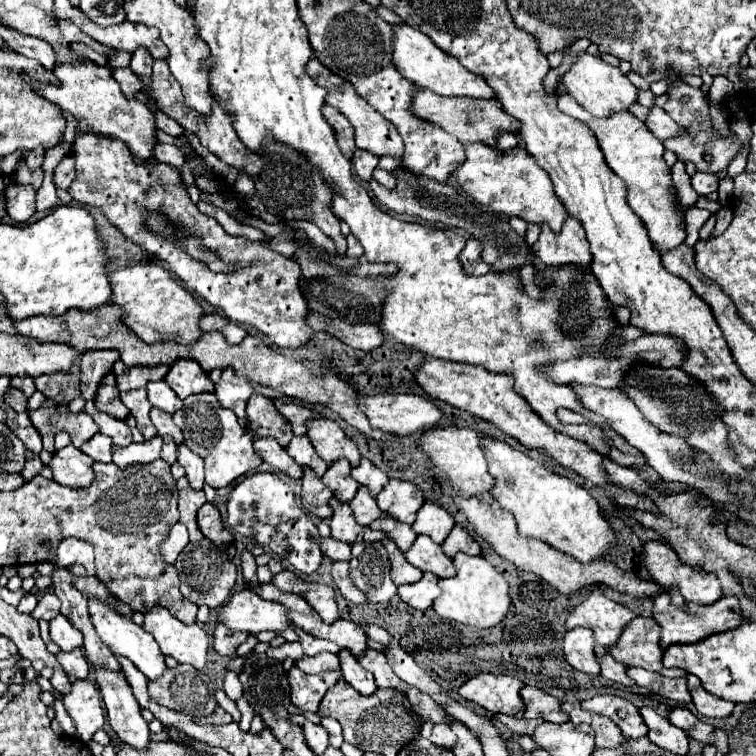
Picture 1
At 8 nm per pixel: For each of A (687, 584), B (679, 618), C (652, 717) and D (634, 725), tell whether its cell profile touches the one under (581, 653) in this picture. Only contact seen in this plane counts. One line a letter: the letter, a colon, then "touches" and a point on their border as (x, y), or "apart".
A: apart
B: apart
C: apart
D: apart

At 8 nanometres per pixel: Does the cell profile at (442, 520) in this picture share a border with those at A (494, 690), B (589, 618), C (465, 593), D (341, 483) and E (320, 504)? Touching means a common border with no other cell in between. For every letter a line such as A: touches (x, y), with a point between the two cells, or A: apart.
A: apart
B: apart
C: apart
D: apart
E: apart

